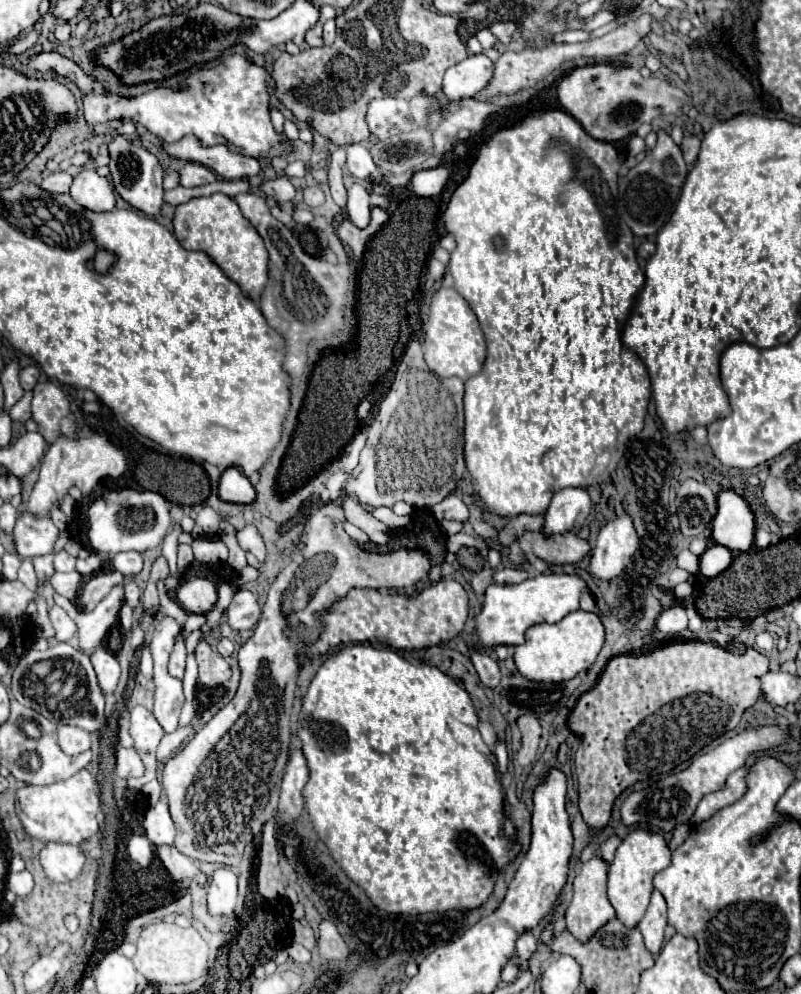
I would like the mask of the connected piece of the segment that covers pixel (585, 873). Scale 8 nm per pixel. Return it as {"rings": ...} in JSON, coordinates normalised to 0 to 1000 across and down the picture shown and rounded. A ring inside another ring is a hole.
{"rings":[[[740,862],[738,866],[728,868],[723,878],[715,886],[715,906],[710,908],[705,916],[705,931],[708,937],[725,949],[733,949],[760,925],[765,925],[765,912],[758,904],[758,868],[748,862]]]}

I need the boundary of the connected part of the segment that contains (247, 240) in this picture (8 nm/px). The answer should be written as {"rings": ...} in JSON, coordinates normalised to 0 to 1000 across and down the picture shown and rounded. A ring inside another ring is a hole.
{"rings":[[[268,194],[263,198],[238,200],[223,206],[218,212],[216,228],[221,242],[231,251],[258,255],[266,261],[266,265],[271,265],[276,273],[288,283],[293,283],[313,303],[323,303],[336,281],[333,279],[336,255],[321,230],[303,218],[298,206],[288,198],[278,194]]]}

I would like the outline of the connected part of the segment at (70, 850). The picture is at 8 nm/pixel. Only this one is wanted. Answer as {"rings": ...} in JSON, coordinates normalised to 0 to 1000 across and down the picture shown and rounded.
{"rings":[[[59,848],[51,854],[51,870],[64,886],[84,888],[101,878],[106,870],[106,860],[96,850]]]}

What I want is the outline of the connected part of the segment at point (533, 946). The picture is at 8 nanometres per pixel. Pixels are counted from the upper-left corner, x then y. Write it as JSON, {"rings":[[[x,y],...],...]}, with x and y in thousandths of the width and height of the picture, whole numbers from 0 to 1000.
{"rings":[[[655,939],[648,943],[645,947],[645,963],[648,963],[648,973],[653,973],[663,963],[665,959],[670,957],[670,945],[663,941],[663,939]]]}

